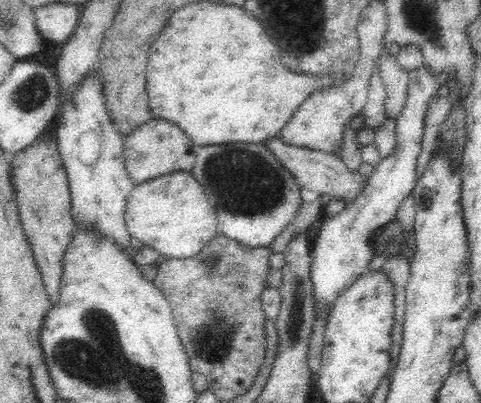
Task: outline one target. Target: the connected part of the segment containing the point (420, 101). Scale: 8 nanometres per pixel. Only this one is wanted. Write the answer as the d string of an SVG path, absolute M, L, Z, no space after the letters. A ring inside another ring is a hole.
M425 66L415 68L409 75L408 96L402 112L396 116L396 150L382 158L375 166L372 176L367 180L365 187L354 197L353 201L346 203L344 210L338 212L336 216L324 216L322 228L318 232L318 237L312 242L312 264L311 278L314 284L314 313L326 309L326 320L329 316L331 306L339 292L348 290L358 278L362 278L367 272L367 266L375 256L375 247L373 239L381 232L391 221L396 219L396 213L400 207L400 202L404 200L415 188L416 171L415 162L420 154L420 143L423 133L423 118L426 112L427 103L431 98L438 95L436 93L439 87L438 76L432 74L429 68Z

